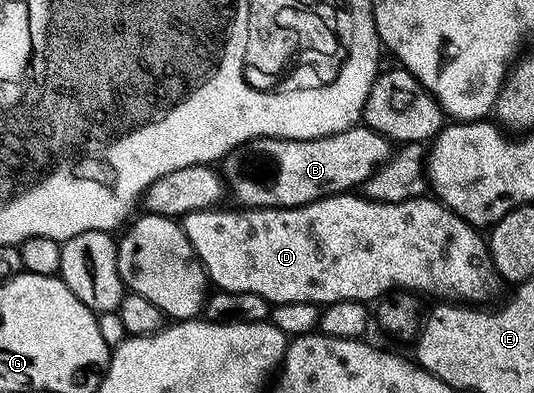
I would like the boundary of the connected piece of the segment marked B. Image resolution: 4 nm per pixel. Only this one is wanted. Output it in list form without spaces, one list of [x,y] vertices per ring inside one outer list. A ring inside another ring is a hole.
[[[361,122],[338,134],[309,140],[279,140],[264,136],[261,140],[250,140],[229,152],[222,161],[222,175],[230,196],[237,200],[240,208],[301,208],[327,196],[338,196],[359,189],[393,155],[393,141],[378,134]]]

